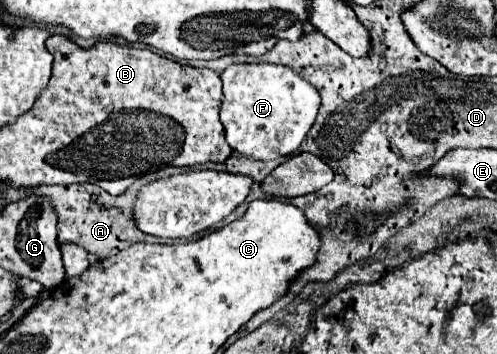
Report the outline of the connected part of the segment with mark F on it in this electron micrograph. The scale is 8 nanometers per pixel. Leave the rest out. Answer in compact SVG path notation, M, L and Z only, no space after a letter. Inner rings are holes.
M233 63L219 77L223 81L219 119L235 153L269 161L289 155L289 151L273 151L273 147L301 145L321 105L317 87L293 69L275 63Z

